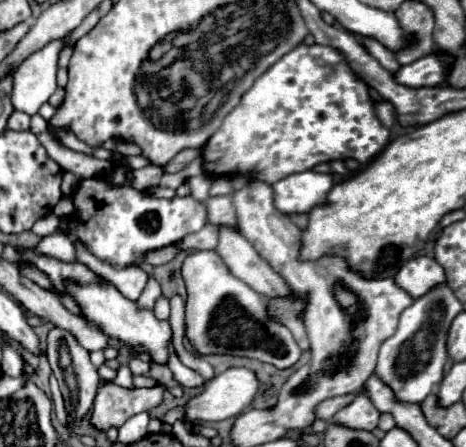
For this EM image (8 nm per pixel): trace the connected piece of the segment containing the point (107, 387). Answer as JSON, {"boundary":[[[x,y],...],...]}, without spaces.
{"boundary":[[[101,382],[93,404],[91,422],[99,430],[109,430],[111,426],[119,428],[131,416],[159,406],[163,392],[165,390],[161,386],[125,390],[113,382]]]}

